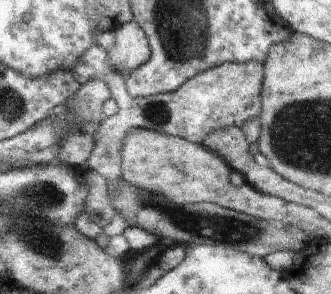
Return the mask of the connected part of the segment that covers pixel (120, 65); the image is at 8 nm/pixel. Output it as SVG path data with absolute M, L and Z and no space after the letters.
M134 21L124 23L115 30L115 44L107 52L113 68L127 76L131 70L145 64L151 56L149 40Z

